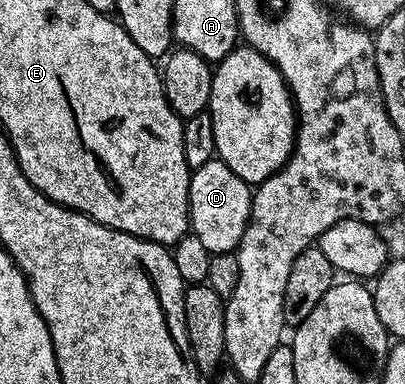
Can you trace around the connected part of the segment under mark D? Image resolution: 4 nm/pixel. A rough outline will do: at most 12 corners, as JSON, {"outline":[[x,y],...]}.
{"outline":[[220,160],[190,174],[192,235],[235,252],[251,186]]}

